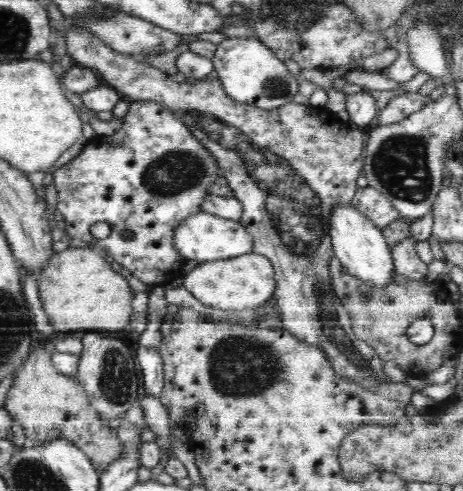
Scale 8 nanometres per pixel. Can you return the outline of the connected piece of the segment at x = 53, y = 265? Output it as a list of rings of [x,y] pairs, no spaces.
[[[71,249],[55,252],[49,263],[36,275],[38,296],[49,323],[62,332],[75,329],[109,329],[117,331],[129,325],[132,300],[131,287],[121,273],[115,273],[103,257],[91,249]]]

